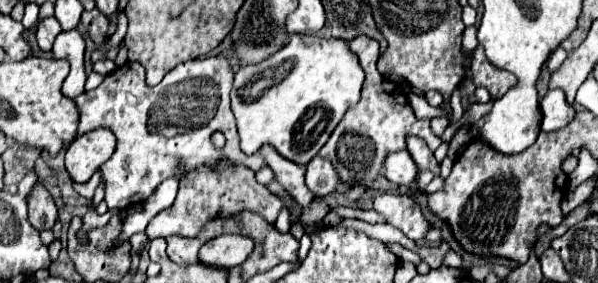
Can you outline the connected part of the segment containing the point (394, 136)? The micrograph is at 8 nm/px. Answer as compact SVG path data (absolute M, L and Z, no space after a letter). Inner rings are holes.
M360 35L352 41L350 49L356 53L356 57L366 73L366 79L362 85L362 97L354 107L350 107L346 111L346 115L342 117L342 121L330 135L328 143L320 149L320 155L332 161L332 165L336 167L336 171L340 175L340 181L358 181L358 183L370 185L374 181L374 177L382 171L384 157L392 151L406 149L408 133L414 133L416 137L424 139L428 143L430 151L438 149L438 145L442 141L438 135L432 133L428 119L418 121L414 117L414 113L408 105L408 97L404 95L402 87L388 81L386 77L382 77L382 73L376 69L378 43L374 39Z

